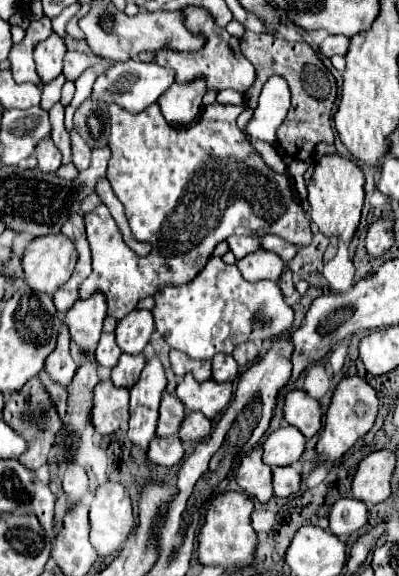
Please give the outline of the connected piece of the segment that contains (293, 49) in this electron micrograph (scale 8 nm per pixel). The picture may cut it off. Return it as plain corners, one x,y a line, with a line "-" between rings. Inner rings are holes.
245,30
241,38
241,52
255,66
255,72
257,72
253,88
249,88
249,92
245,94
245,103
249,108
254,110
257,107
259,88
273,74
285,78
291,88
291,94
293,94
291,110
285,122
281,124
281,128
277,130
277,142
281,144
281,148
291,158
307,162
311,160
317,144
321,142
333,144
335,134
333,134
331,116
333,116
333,108
337,100
337,82
317,52
307,42
287,42
285,38
277,38
269,34
255,34
249,30

